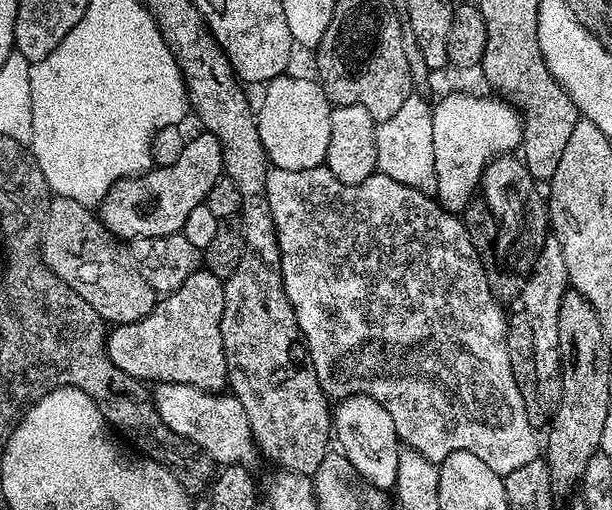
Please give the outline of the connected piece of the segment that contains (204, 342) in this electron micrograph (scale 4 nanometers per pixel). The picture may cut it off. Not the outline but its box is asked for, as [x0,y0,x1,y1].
[107,268,228,393]

